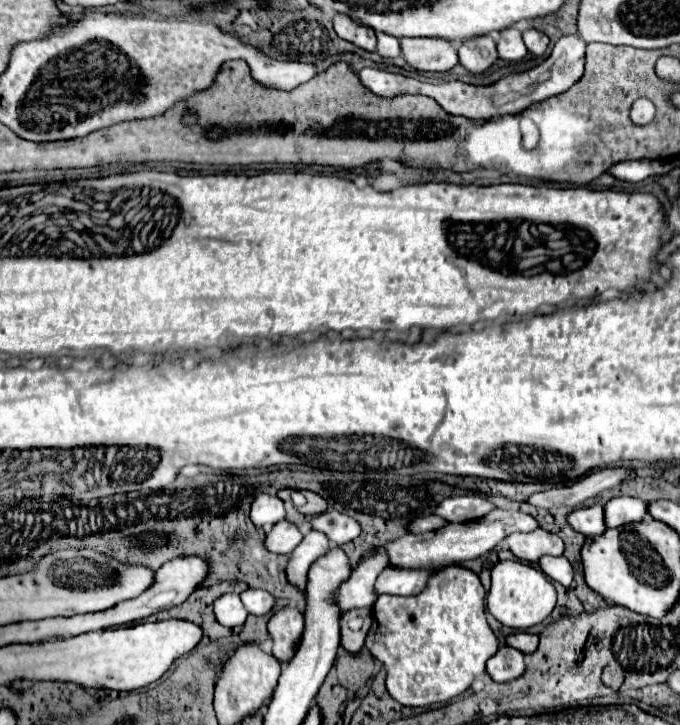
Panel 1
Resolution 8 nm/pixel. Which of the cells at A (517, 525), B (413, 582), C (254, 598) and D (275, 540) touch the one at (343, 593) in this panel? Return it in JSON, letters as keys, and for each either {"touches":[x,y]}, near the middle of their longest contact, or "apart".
{"A":{"touches":[386,557]},"B":{"touches":[375,581]},"C":"apart","D":"apart"}

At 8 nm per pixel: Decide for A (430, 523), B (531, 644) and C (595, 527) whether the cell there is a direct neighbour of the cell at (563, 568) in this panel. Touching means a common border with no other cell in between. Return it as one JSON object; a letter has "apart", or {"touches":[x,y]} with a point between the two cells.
{"A":"apart","B":"apart","C":"apart"}

